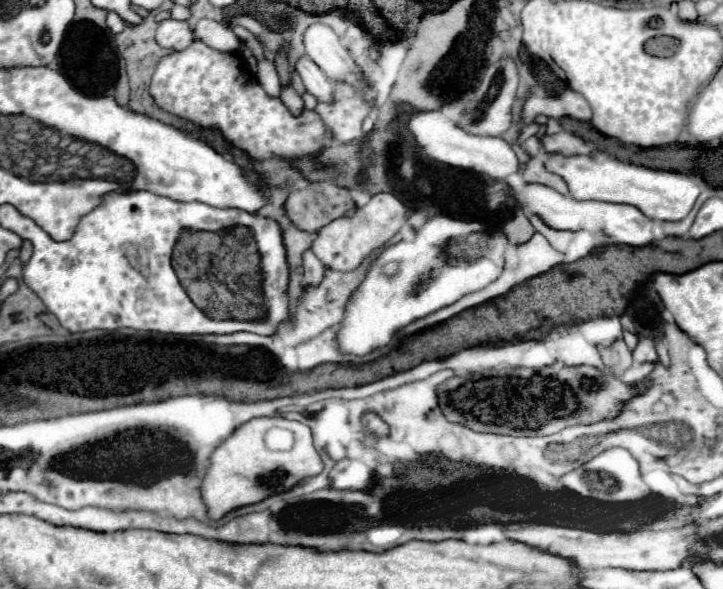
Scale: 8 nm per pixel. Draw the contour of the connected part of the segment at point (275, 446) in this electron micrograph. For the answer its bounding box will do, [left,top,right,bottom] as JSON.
[202,418,322,520]

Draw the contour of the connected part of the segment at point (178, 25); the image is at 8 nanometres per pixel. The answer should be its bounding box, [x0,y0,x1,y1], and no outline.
[156,20,194,50]

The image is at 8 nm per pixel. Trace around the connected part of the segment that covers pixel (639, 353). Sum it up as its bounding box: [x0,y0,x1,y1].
[632,334,658,362]

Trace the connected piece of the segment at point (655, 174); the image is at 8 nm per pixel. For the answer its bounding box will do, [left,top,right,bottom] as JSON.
[544,152,700,220]

